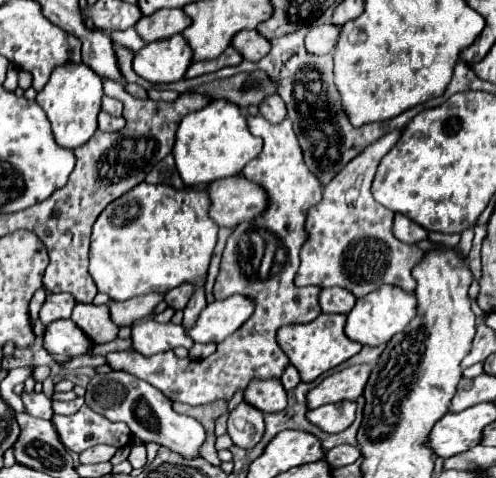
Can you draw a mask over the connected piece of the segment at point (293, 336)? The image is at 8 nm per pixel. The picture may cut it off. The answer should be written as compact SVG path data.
M321 313L315 321L311 321L307 325L285 325L277 331L277 343L289 357L291 365L299 371L303 383L315 381L321 373L341 365L343 361L347 361L349 357L353 357L361 351L361 347L363 347L361 343L349 341L349 337L345 337L345 333L343 333L345 319L347 319L345 315Z

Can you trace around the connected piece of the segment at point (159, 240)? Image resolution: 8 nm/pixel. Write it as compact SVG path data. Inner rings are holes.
M139 183L135 189L127 191L123 197L115 199L97 217L91 235L89 251L89 275L93 277L97 289L107 293L113 301L125 301L135 295L145 293L167 293L177 285L191 283L195 287L193 297L183 310L183 327L191 329L197 315L207 305L205 301L205 277L211 263L211 255L217 243L219 227L209 219L209 197L203 189L173 189L169 185L149 185Z

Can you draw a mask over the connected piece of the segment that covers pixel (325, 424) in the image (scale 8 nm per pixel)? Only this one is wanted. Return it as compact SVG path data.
M343 401L333 405L321 405L307 413L307 419L313 421L327 433L341 433L355 421L355 401Z

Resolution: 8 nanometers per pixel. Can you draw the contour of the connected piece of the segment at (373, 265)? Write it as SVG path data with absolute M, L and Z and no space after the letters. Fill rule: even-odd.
M389 131L379 141L369 145L359 157L349 161L349 165L345 165L345 169L341 169L341 173L337 173L337 177L333 177L329 185L325 185L323 199L313 209L309 209L307 215L305 227L309 231L309 239L301 249L301 265L295 275L297 287L343 287L349 289L355 297L365 297L381 285L393 285L403 289L405 293L415 291L411 269L421 263L425 253L419 247L407 245L393 235L391 227L395 213L377 205L371 195L371 181L377 165L399 141L399 137L401 131ZM359 175L363 175L363 181L359 185L357 197L353 199L353 203L349 203L347 191L353 189Z

